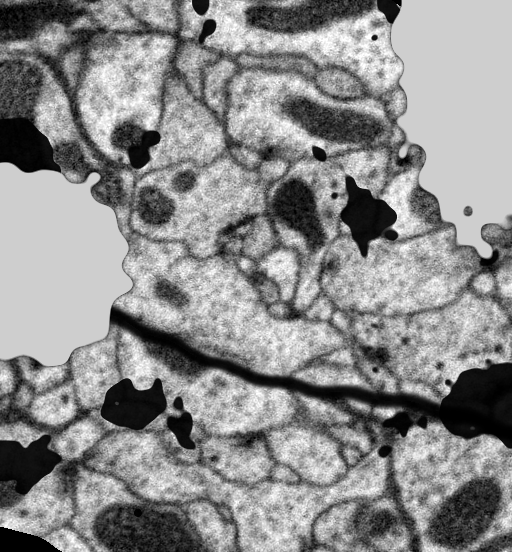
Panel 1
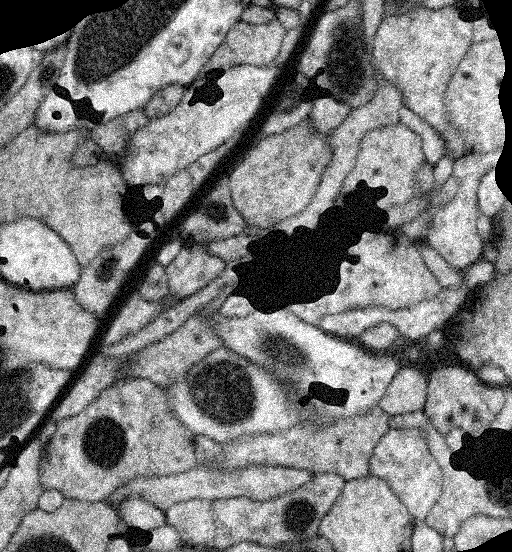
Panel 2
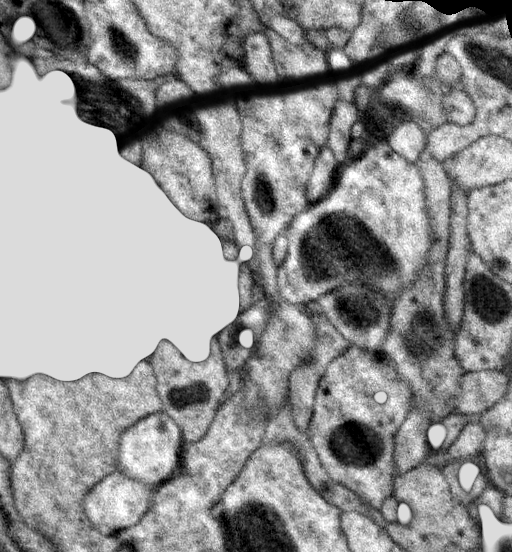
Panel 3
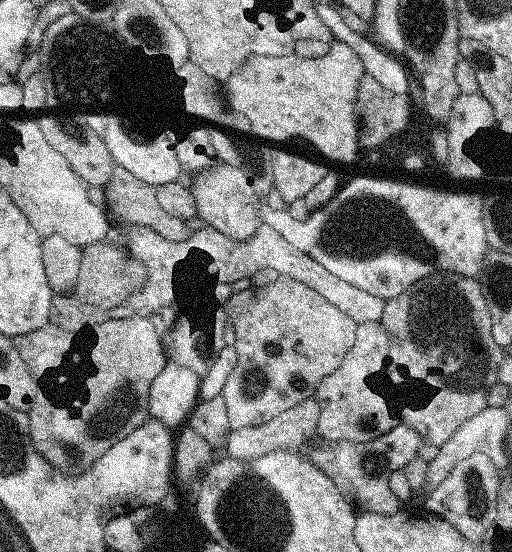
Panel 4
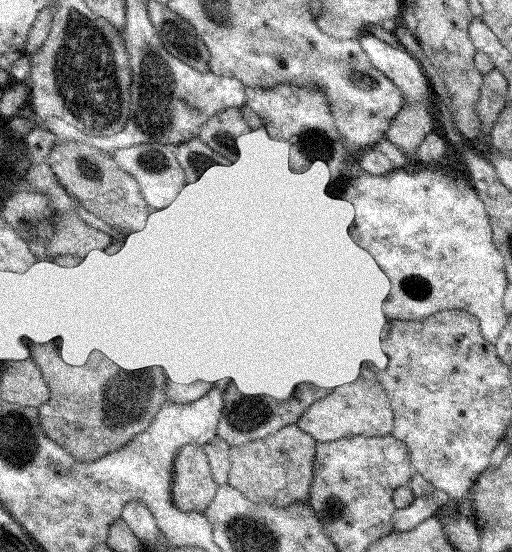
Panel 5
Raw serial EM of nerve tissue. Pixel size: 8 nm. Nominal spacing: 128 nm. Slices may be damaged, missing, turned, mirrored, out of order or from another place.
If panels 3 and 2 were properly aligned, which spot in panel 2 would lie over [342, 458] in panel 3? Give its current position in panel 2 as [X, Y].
[83, 437]

